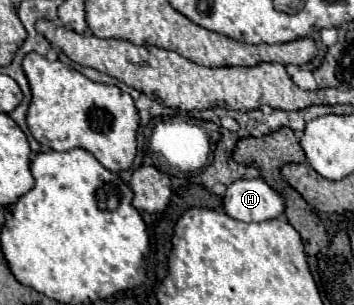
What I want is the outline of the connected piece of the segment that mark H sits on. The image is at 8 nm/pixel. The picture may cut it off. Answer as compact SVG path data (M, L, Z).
M238 179L228 185L224 209L246 223L262 223L284 213L284 199L264 179Z

